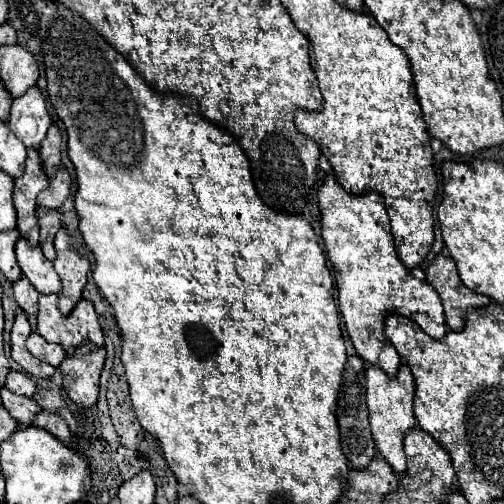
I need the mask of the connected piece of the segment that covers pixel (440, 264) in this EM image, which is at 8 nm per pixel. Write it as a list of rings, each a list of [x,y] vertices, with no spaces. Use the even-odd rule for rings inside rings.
[[[438,254],[434,258],[434,262],[424,272],[426,272],[426,280],[440,294],[446,324],[452,330],[460,330],[464,326],[462,314],[466,312],[468,306],[488,306],[492,302],[488,296],[478,294],[462,284],[458,270],[456,270],[456,264],[450,256]]]

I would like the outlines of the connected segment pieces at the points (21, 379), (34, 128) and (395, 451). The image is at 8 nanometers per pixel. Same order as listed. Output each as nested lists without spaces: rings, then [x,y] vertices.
[[[8,372],[4,388],[8,388],[14,394],[28,396],[28,398],[36,392],[36,384],[32,382],[32,378],[28,374],[22,374],[22,372]]]
[[[32,86],[24,96],[12,102],[8,126],[16,134],[16,138],[26,144],[26,148],[38,148],[50,124],[52,118],[46,108],[46,98],[38,90],[38,86]]]
[[[402,362],[400,370],[398,370],[398,374],[394,378],[388,376],[378,366],[366,368],[364,376],[366,376],[368,420],[370,420],[370,430],[372,430],[376,448],[386,458],[386,462],[394,468],[396,474],[404,474],[406,472],[406,456],[404,456],[404,448],[402,448],[402,438],[404,438],[404,434],[408,430],[412,430],[416,426],[414,408],[412,408],[412,400],[414,400],[414,378],[412,378],[412,372],[410,372],[408,364]]]

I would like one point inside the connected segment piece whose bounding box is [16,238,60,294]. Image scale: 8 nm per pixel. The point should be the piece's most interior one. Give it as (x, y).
(34, 266)

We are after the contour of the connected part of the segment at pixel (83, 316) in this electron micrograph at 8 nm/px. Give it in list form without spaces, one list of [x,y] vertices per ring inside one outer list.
[[[40,296],[38,304],[40,308],[36,316],[36,330],[44,340],[60,344],[68,354],[72,354],[84,342],[104,348],[104,334],[92,302],[80,300],[70,316],[60,314],[58,296]]]

